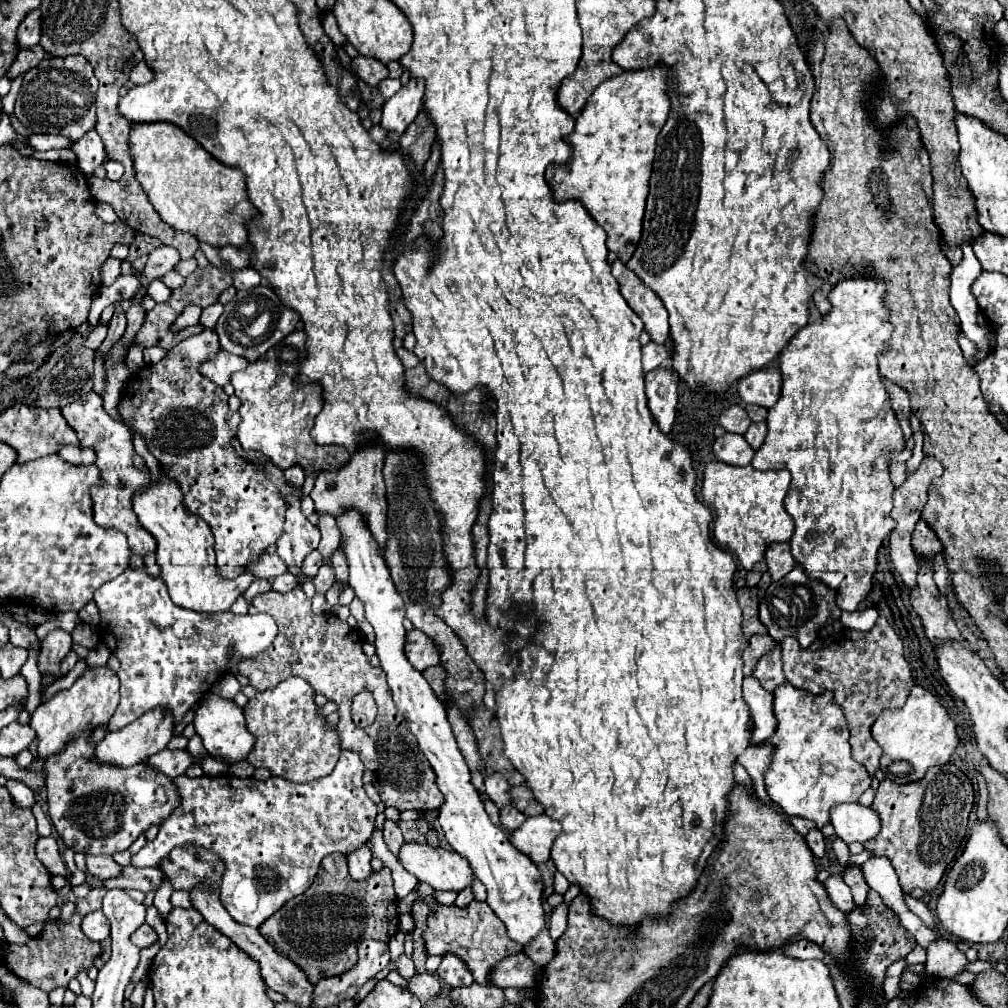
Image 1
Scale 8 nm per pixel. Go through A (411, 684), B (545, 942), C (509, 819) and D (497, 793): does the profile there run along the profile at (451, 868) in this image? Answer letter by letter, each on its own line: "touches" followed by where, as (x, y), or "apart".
A: touches (467, 860)
B: apart
C: apart
D: apart

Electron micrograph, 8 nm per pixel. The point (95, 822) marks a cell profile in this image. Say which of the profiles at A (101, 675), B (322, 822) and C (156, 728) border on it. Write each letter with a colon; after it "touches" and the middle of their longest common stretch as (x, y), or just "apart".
A: touches (67, 743)
B: touches (173, 811)
C: touches (98, 758)

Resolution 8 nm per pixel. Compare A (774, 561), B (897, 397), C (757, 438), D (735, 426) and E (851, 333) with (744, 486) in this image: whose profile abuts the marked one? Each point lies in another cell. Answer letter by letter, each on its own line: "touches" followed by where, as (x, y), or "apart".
A: touches (773, 543)
B: apart
C: apart
D: apart
E: touches (784, 496)

